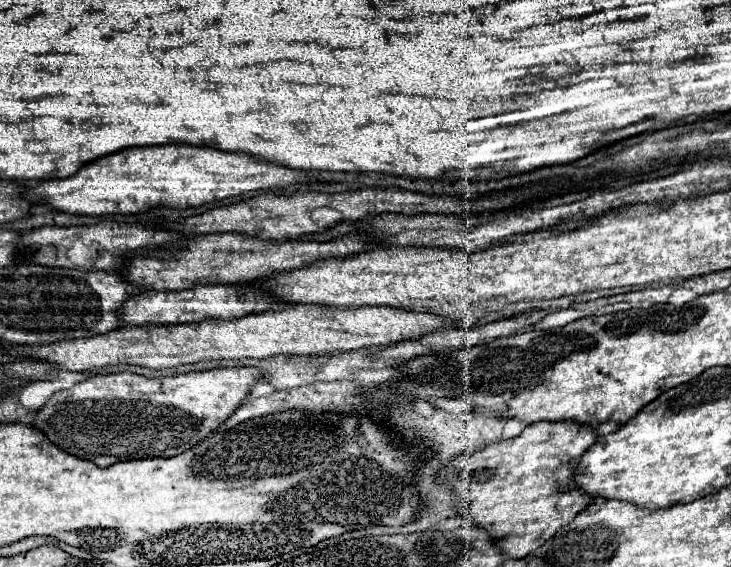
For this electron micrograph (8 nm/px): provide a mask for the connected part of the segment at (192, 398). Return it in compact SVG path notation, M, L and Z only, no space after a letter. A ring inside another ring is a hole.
M256 367L210 369L200 373L186 373L158 379L146 379L134 373L96 375L82 383L76 383L72 389L54 393L52 399L38 411L34 425L56 447L80 459L92 461L98 467L108 467L118 461L144 459L144 457L174 457L208 439L238 409L238 405L242 405L242 399L262 379L264 375L262 371L256 371Z

